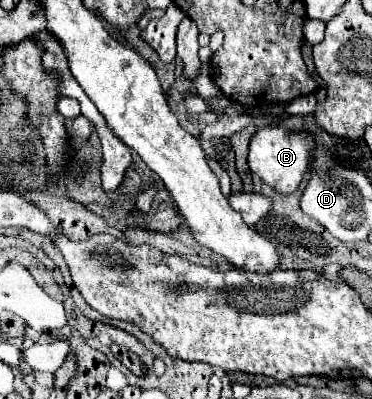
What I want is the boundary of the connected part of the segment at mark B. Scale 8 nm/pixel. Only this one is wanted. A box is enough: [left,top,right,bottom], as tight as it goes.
[248,125,316,195]

